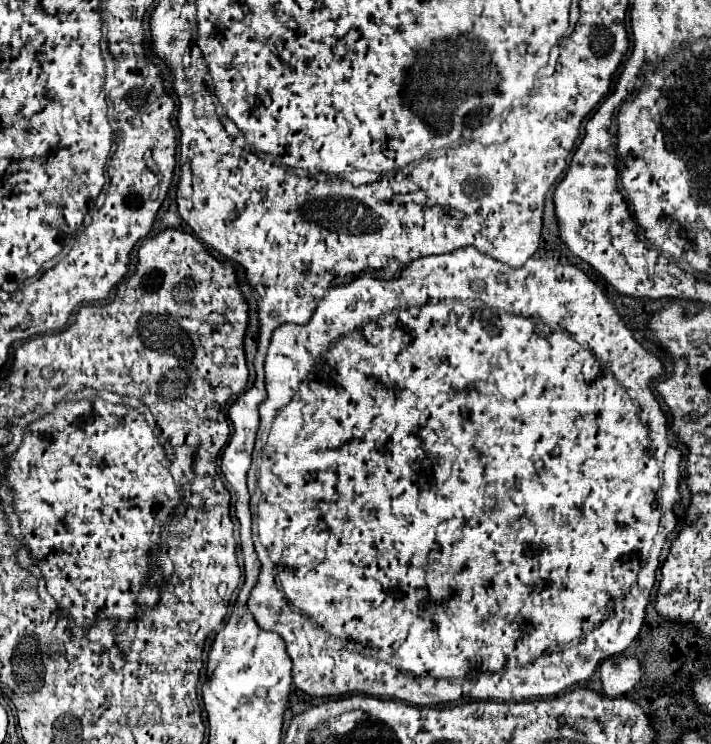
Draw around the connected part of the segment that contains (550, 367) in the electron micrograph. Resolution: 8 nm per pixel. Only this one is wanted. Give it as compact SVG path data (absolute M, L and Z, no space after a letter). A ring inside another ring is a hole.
M474 246L438 256L420 256L412 260L394 280L360 276L346 286L330 288L318 302L312 318L306 324L278 326L270 338L264 362L268 398L260 406L260 430L257 432L253 451L252 464L262 454L260 478L256 480L256 474L248 474L248 490L252 494L250 508L254 512L258 504L258 536L270 556L266 554L266 550L256 550L262 568L258 582L250 592L248 608L262 630L276 632L284 640L286 652L292 660L294 684L312 698L368 694L376 698L402 700L416 706L438 706L462 700L512 702L536 696L554 696L578 682L588 680L602 660L624 652L644 624L646 606L656 580L656 568L660 566L662 548L667 535L676 528L679 520L672 506L664 506L660 510L660 494L680 496L682 478L682 452L668 442L668 416L662 412L658 400L650 390L652 380L660 376L664 376L664 364L658 352L644 348L634 338L632 330L608 302L606 294L580 268L576 268L574 264L560 264L540 258L530 258L530 262L526 262L524 266L510 268L508 264L482 254ZM546 324L558 324L564 330L554 330ZM638 410L648 426L640 420ZM650 442L656 444L656 458L650 452ZM562 510L572 512L568 518L564 518ZM624 594L626 608L612 608L614 602ZM288 600L304 614L300 610L294 610ZM338 638L352 644L368 644L384 662L346 650Z

